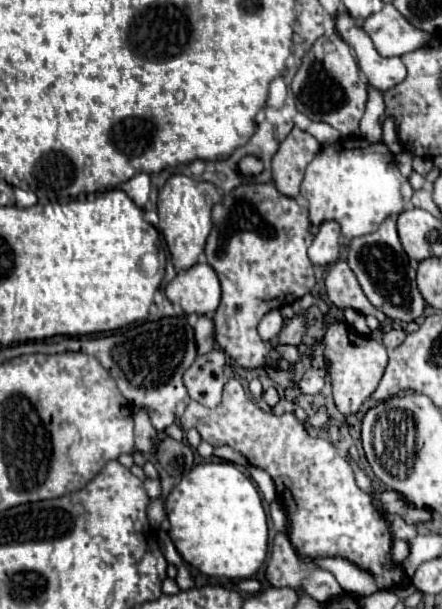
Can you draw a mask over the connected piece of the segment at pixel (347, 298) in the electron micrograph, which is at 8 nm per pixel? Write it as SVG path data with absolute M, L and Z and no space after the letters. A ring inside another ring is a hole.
M339 259L339 261L329 265L327 277L325 277L325 291L327 291L329 305L333 305L341 311L355 309L363 315L373 315L385 323L385 315L369 303L369 299L361 291L361 285L357 283L353 271L349 269L347 261Z

